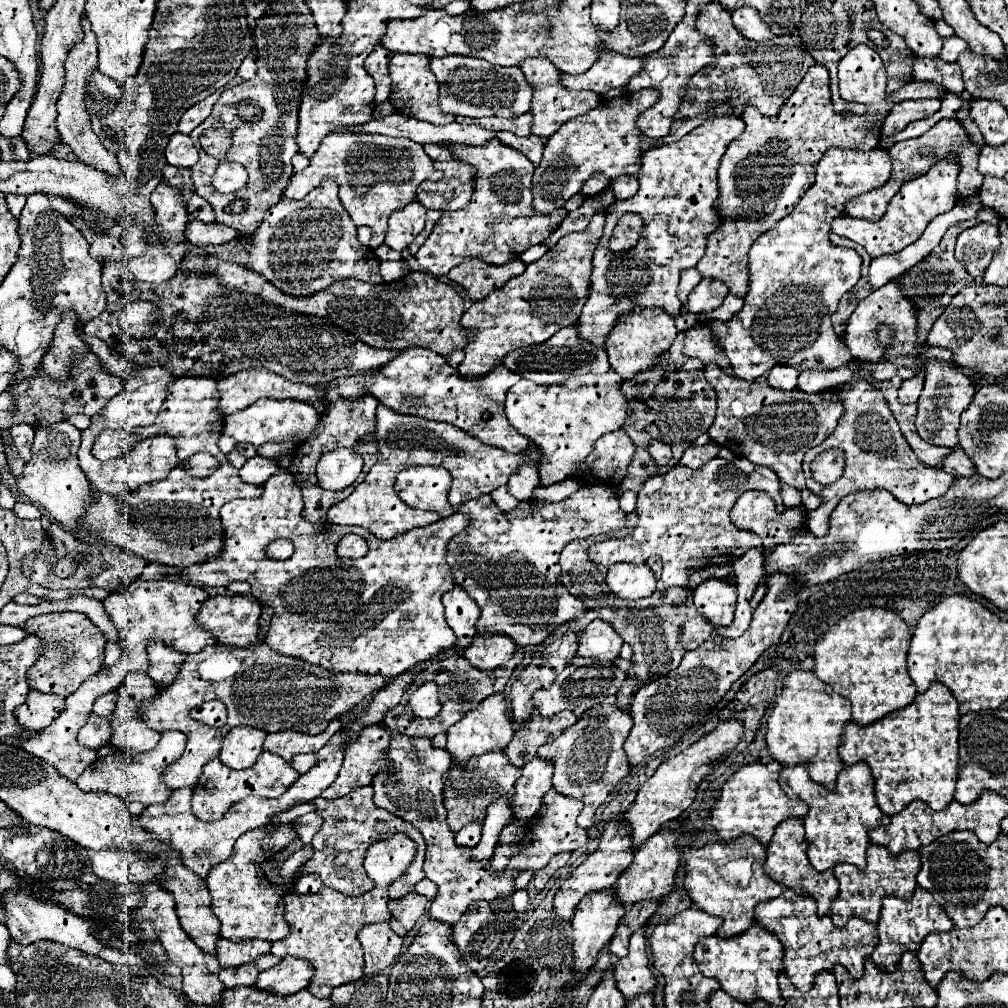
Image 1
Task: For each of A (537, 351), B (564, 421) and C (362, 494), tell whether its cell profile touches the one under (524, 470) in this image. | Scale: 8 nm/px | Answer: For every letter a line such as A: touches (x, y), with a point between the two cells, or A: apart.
A: apart
B: touches (538, 477)
C: touches (515, 471)

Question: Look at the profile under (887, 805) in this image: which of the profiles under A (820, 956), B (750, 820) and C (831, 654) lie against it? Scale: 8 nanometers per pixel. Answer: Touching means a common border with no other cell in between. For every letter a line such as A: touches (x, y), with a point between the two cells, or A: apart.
A: apart
B: apart
C: touches (885, 715)

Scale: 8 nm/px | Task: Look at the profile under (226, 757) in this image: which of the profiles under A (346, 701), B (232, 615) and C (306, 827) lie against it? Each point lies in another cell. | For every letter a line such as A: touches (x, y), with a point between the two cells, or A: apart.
A: touches (235, 727)
B: apart
C: apart

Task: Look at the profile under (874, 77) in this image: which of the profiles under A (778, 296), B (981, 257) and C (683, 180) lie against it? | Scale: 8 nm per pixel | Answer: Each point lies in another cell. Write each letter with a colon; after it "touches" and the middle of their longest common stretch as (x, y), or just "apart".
A: touches (748, 263)
B: apart
C: touches (718, 188)

